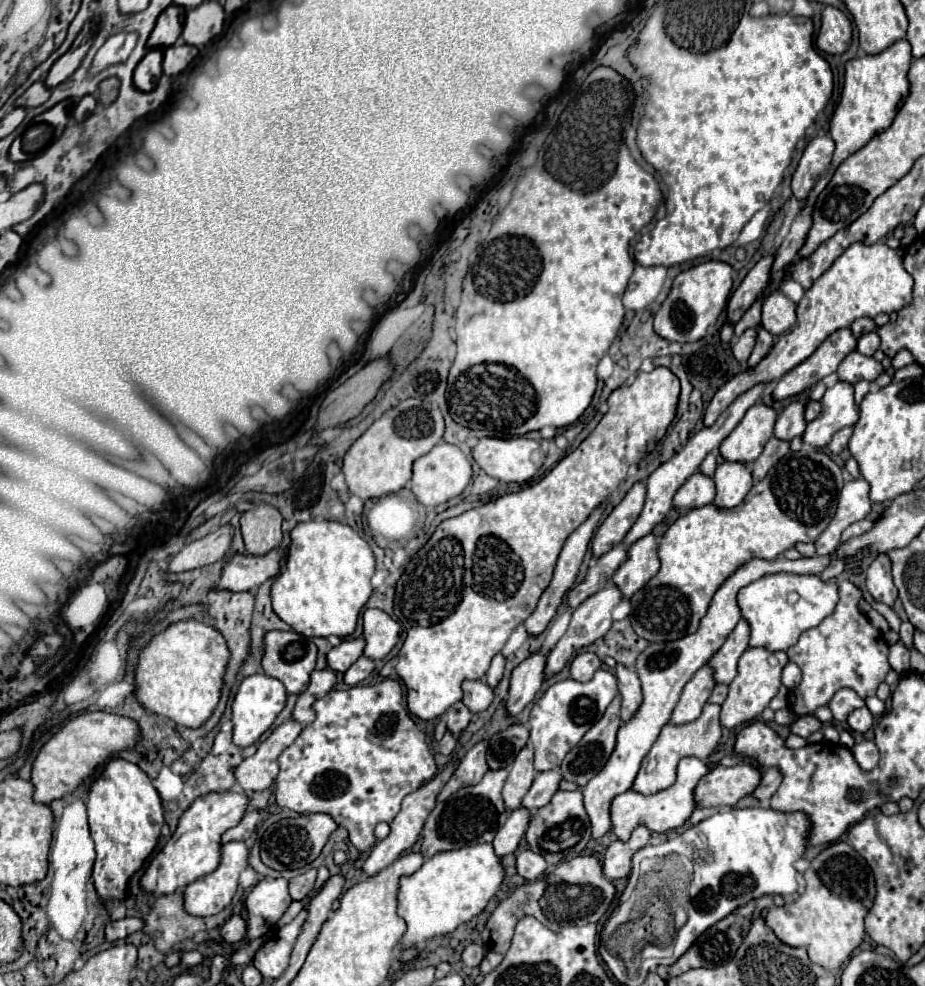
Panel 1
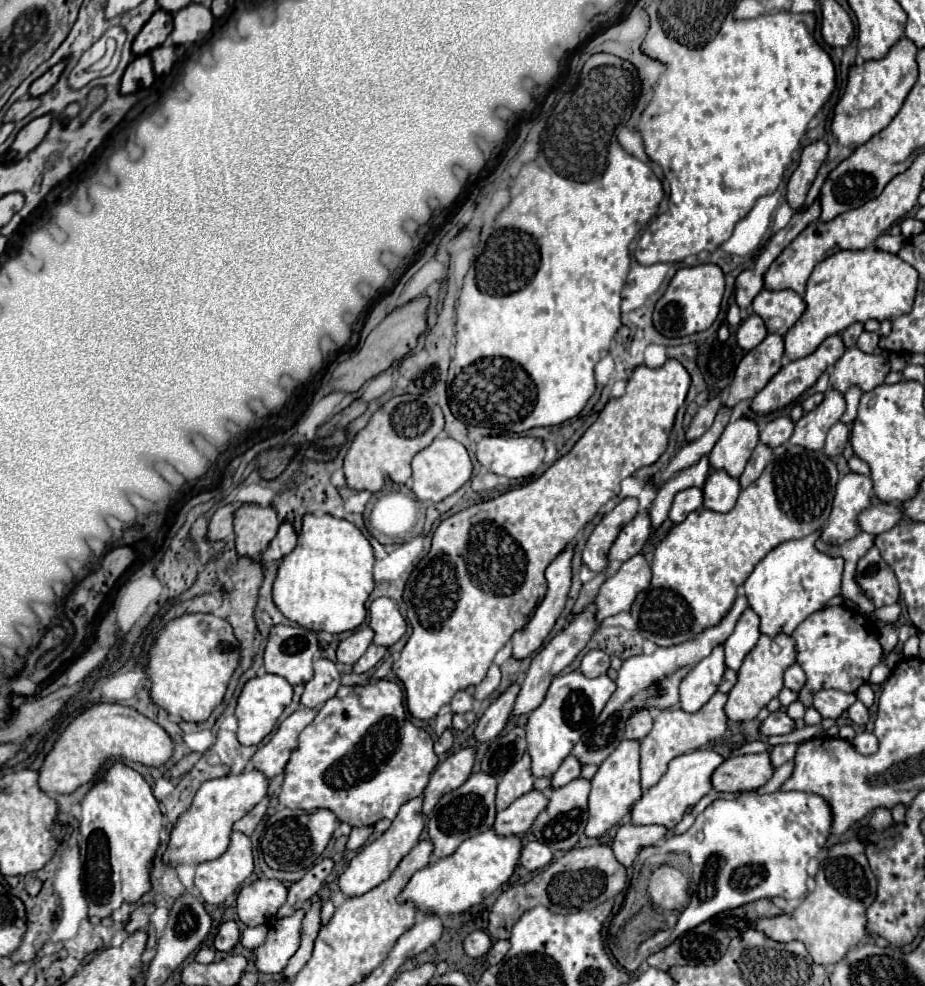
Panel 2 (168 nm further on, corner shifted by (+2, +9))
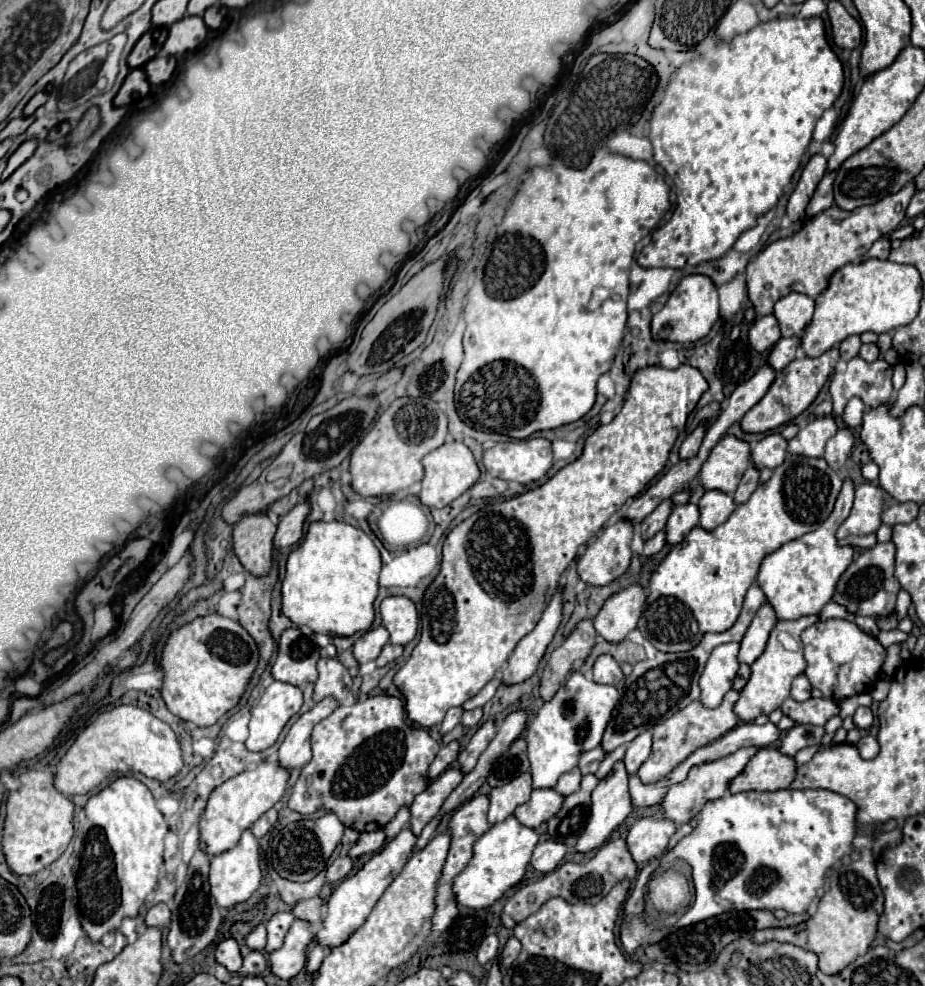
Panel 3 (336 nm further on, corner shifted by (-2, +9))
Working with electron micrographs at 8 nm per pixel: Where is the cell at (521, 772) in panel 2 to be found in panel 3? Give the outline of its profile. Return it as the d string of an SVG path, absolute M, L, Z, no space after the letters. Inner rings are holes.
M523 772L521 776L513 778L509 784L503 784L501 788L493 788L489 794L489 802L491 802L489 822L495 824L495 822L503 822L505 818L509 818L515 806L529 800L531 792L533 792L533 786L531 786L529 772Z

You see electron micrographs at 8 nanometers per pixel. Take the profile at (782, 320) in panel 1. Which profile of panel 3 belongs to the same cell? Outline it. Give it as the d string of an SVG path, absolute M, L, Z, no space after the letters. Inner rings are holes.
M791 292L777 300L773 316L779 320L781 336L799 336L803 328L811 322L813 310L815 300L799 292Z

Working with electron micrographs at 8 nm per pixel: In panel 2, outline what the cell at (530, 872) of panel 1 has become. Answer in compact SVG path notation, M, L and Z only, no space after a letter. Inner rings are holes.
M529 842L523 846L521 864L527 870L539 870L539 868L547 866L551 860L553 860L553 852L549 850L549 846L545 846L541 842Z

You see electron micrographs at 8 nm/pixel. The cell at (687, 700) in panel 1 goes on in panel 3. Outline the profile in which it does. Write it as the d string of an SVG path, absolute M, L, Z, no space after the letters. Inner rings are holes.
M729 642L729 644L721 644L717 646L707 664L705 670L699 678L699 688L701 688L701 704L707 708L715 708L721 704L723 696L727 690L731 690L733 678L737 674L737 650L739 644L737 642Z

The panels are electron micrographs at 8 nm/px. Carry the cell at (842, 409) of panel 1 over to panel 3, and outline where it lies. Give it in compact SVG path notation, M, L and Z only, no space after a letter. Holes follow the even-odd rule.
M821 416L811 420L805 428L799 430L795 438L789 440L789 452L801 454L801 456L811 456L811 458L821 458L825 452L827 440L837 432L837 422L833 416Z

